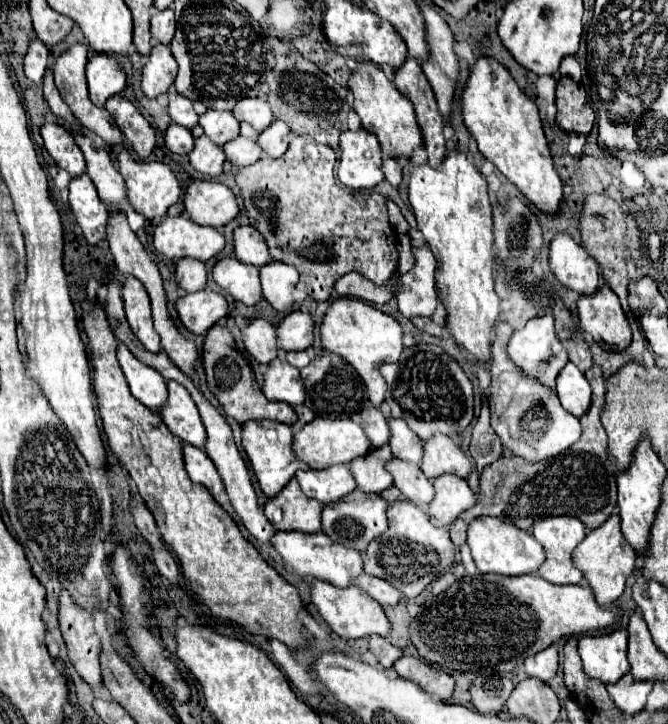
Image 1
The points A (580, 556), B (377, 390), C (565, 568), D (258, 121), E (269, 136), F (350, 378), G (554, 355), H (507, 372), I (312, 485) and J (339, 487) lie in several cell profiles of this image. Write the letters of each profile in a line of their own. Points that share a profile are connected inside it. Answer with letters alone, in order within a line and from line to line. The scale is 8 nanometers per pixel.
A
B
C
D
E
F
G
H
I J

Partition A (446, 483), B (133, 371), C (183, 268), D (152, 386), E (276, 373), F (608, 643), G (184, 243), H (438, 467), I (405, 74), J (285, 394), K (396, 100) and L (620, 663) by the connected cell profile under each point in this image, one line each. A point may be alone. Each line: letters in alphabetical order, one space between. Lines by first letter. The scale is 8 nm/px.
A
B D
C
E J
F L
G
H
I
K

